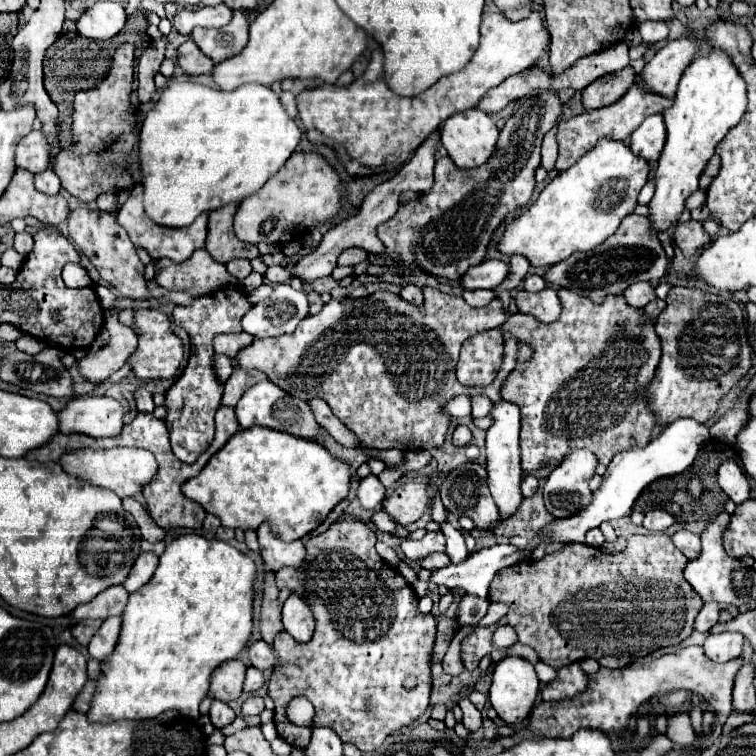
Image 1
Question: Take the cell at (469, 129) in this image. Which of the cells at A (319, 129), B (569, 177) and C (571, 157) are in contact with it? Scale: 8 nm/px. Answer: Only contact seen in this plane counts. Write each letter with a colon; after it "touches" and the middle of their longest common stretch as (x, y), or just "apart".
A: touches (452, 114)
B: apart
C: apart

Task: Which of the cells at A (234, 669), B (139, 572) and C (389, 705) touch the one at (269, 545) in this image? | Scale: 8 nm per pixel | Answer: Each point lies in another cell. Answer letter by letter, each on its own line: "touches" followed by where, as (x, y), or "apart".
A: apart
B: apart
C: touches (297, 565)

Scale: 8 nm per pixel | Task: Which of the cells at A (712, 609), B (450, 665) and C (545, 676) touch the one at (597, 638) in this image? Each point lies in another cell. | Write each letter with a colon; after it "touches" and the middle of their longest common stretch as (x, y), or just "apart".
A: touches (697, 615)
B: touches (461, 645)
C: touches (548, 664)

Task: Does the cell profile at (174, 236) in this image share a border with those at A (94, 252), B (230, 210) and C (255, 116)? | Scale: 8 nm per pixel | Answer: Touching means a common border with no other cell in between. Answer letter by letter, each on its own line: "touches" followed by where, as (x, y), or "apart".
A: touches (125, 230)
B: touches (207, 229)
C: touches (164, 224)

